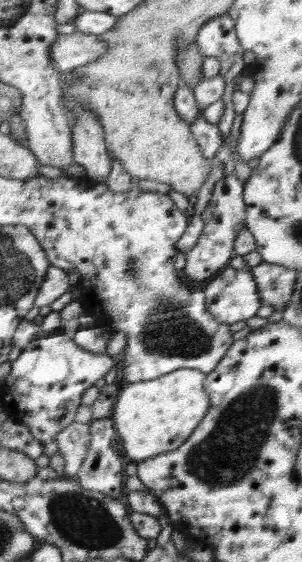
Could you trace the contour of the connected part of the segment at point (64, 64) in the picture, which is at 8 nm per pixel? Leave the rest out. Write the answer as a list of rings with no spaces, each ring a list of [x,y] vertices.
[[[84,32],[62,34],[56,46],[52,46],[52,58],[60,73],[71,73],[103,57],[108,50],[106,43],[95,35]]]

